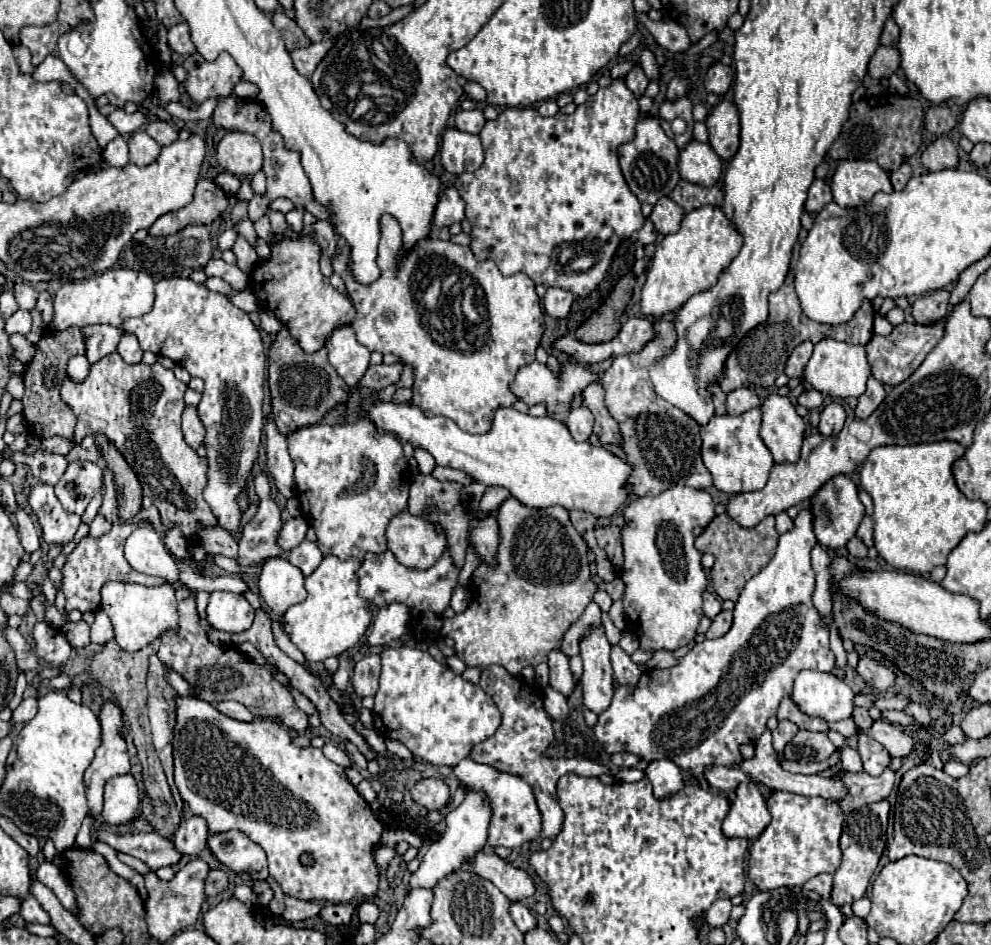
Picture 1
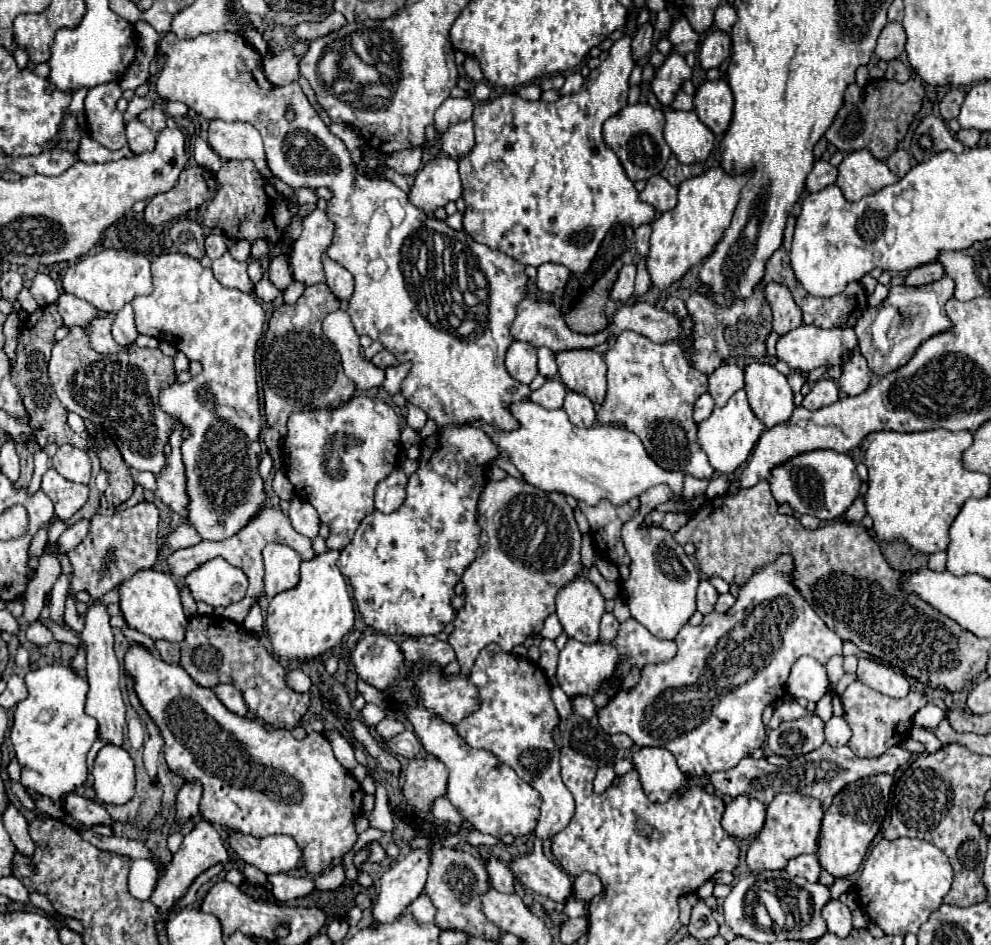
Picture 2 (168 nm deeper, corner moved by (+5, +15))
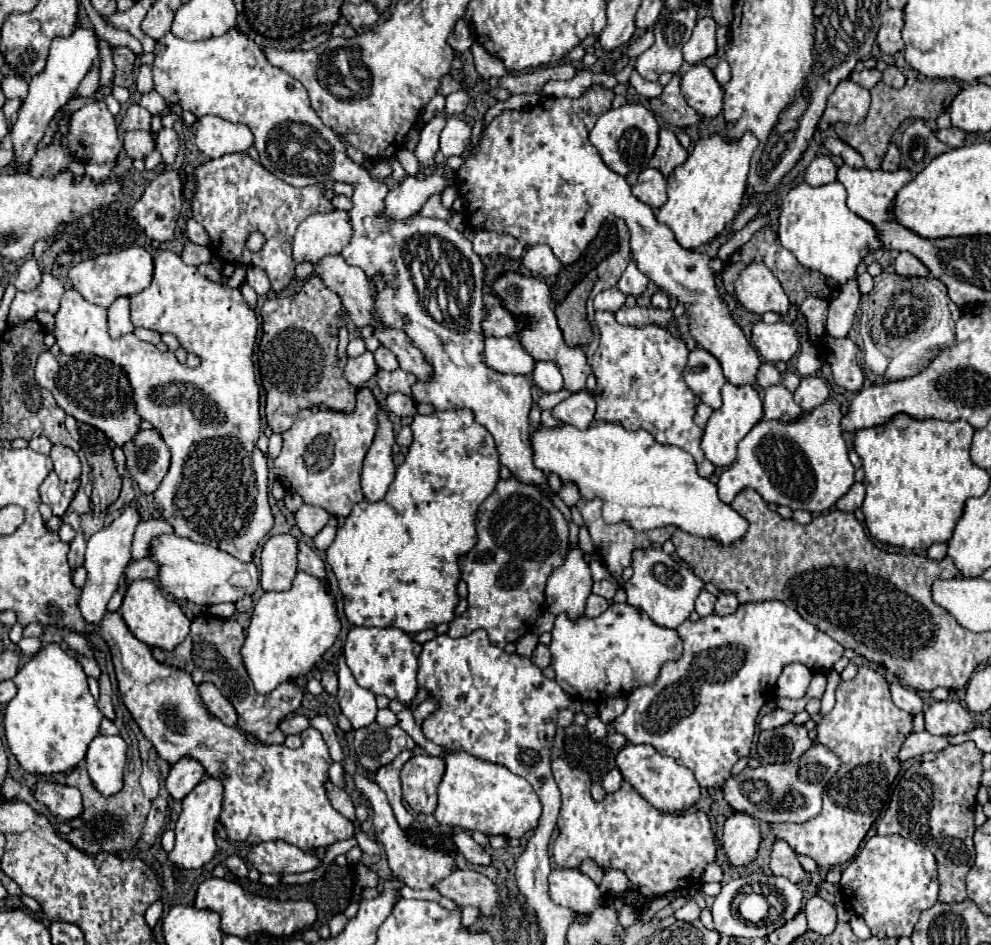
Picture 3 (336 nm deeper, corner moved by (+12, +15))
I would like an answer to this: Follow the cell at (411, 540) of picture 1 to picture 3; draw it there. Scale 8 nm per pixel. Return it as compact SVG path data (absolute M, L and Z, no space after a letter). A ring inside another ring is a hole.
M378 404L378 430L372 446L364 456L360 476L364 498L370 502L382 500L394 480L396 466L392 460L392 446L394 446L392 422L388 418L388 412Z

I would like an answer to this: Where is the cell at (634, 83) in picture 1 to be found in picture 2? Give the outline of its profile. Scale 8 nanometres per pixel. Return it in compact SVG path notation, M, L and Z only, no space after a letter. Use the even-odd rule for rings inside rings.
M647 22L643 28L637 30L637 34L633 36L633 42L631 42L635 62L639 62L651 50L651 40L653 40L653 26Z

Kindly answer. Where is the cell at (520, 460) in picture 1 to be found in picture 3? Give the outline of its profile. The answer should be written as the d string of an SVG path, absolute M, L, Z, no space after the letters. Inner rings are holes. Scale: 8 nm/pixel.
M600 422L586 430L570 424L560 428L538 428L532 432L534 466L554 472L562 482L576 482L582 498L602 498L606 524L626 522L636 532L676 526L692 536L716 540L722 546L736 544L748 530L748 520L718 498L714 482L698 476L694 458L668 444L658 444L646 430L630 432L620 424Z

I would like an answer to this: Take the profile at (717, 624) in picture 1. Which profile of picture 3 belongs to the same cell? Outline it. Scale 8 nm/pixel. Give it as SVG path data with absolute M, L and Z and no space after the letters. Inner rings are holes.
M720 594L718 596L718 602L716 602L716 614L720 616L726 616L726 614L734 614L738 610L738 600L734 594Z

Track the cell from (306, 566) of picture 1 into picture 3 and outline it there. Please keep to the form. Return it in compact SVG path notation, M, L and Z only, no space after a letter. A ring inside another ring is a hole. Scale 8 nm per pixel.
M324 526L324 528L314 536L314 546L316 546L318 550L326 550L326 548L332 544L334 536L336 536L336 530L334 530L332 526Z

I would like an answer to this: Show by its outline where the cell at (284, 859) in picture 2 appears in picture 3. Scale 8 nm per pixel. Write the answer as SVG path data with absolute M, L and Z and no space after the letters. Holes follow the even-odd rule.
M280 840L254 846L246 858L260 874L302 874L322 864L316 852L304 852Z

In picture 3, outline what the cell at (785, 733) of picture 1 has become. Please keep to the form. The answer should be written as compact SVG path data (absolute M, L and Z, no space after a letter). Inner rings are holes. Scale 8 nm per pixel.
M776 708L776 710L768 712L768 714L764 714L760 718L760 724L758 726L760 726L760 730L770 730L770 728L778 728L782 724L788 724L792 718L794 718L792 712L786 712L786 710Z

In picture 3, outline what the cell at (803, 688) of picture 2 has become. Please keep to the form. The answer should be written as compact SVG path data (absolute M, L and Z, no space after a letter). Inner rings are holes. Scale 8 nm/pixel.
M792 662L782 670L776 684L776 694L788 698L802 698L806 694L810 680L812 680L812 670L800 662Z

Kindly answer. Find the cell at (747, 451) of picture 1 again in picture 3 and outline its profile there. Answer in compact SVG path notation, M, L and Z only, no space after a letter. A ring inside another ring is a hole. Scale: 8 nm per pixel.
M726 382L722 386L722 408L714 410L710 416L706 428L704 428L704 438L702 438L702 450L706 460L710 460L718 468L728 468L734 458L736 458L736 446L738 442L752 430L756 422L762 420L762 398L754 386L736 386Z

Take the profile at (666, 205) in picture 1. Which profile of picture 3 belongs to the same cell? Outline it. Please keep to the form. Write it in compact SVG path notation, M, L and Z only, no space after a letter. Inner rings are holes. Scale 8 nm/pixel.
M646 168L638 174L638 182L632 188L632 194L648 204L650 208L658 210L666 202L666 178L656 168Z

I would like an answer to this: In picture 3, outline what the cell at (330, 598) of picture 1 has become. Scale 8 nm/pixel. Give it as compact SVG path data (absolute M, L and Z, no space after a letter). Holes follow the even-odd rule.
M298 572L290 590L264 592L254 606L248 634L242 644L242 660L256 692L268 694L286 680L306 676L336 642L338 632L340 620L336 616L334 596L318 578Z

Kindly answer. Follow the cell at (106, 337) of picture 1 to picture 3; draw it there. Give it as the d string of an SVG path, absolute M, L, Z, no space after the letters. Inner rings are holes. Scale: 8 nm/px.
M44 272L42 282L30 290L30 292L16 292L12 304L10 304L10 314L8 314L8 324L18 326L24 324L26 320L32 320L36 312L46 310L46 312L56 312L60 306L60 298L64 294L64 286L60 284L58 278L52 274Z

